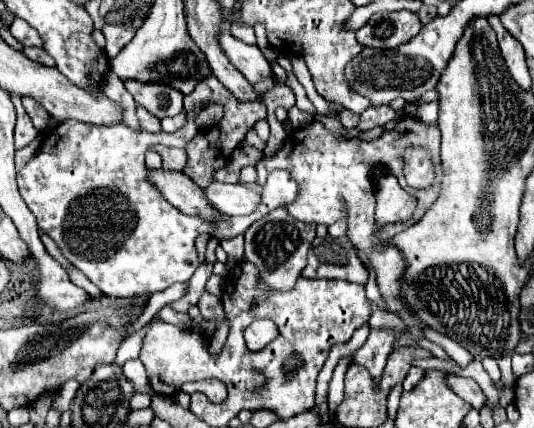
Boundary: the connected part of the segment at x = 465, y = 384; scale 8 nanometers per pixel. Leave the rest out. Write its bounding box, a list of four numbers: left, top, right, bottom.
[447,375,485,409]

